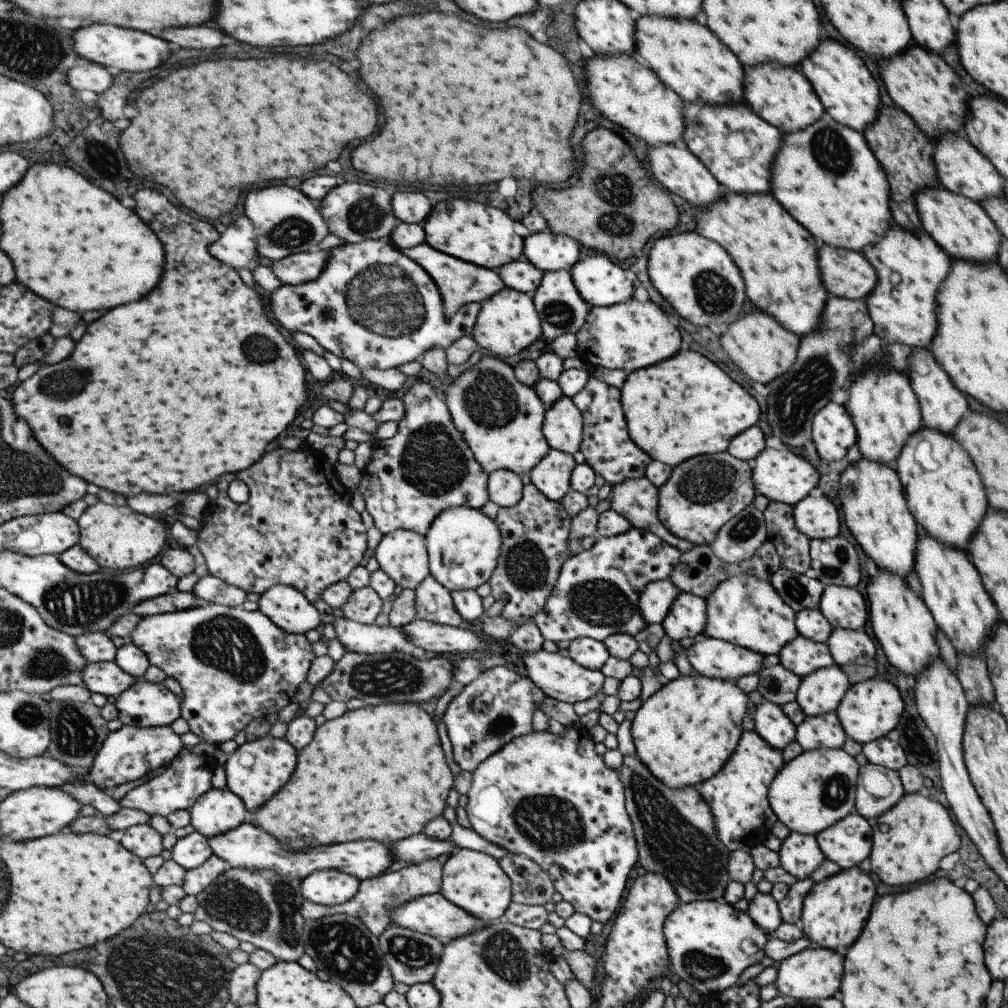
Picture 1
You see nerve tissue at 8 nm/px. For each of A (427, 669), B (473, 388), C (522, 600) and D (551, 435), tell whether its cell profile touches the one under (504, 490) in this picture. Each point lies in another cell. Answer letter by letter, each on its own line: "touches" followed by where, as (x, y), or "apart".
A: apart
B: touches (503, 469)
C: touches (516, 501)
D: apart

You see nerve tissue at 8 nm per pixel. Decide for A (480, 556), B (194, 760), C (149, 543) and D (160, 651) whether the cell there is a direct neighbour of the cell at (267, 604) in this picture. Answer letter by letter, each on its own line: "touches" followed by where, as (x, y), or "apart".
A: apart
B: apart
C: apart
D: touches (278, 624)

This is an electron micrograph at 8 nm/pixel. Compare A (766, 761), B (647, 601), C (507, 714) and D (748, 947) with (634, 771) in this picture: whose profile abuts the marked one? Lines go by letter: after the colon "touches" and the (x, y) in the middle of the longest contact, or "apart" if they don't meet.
A: touches (713, 819)
B: apart
C: apart
D: touches (696, 900)

